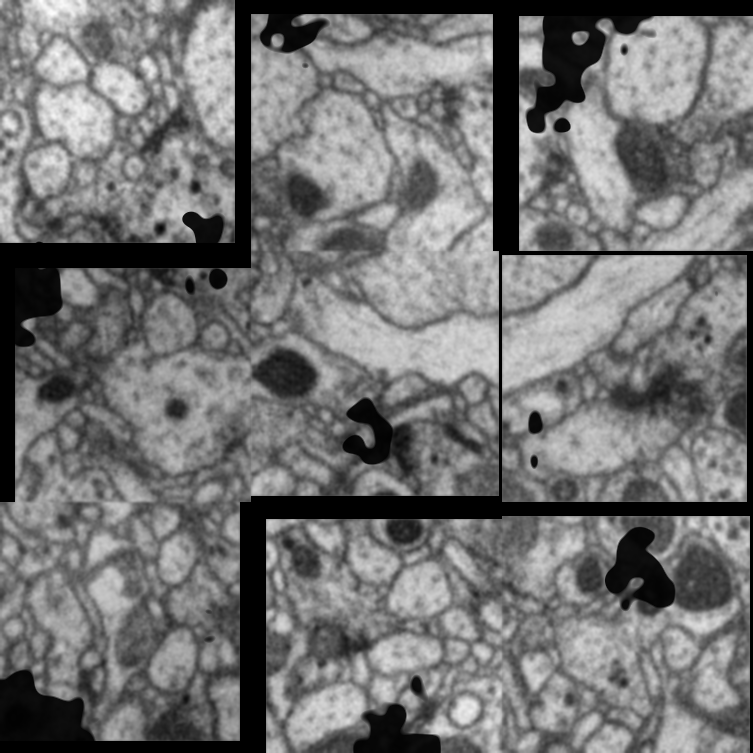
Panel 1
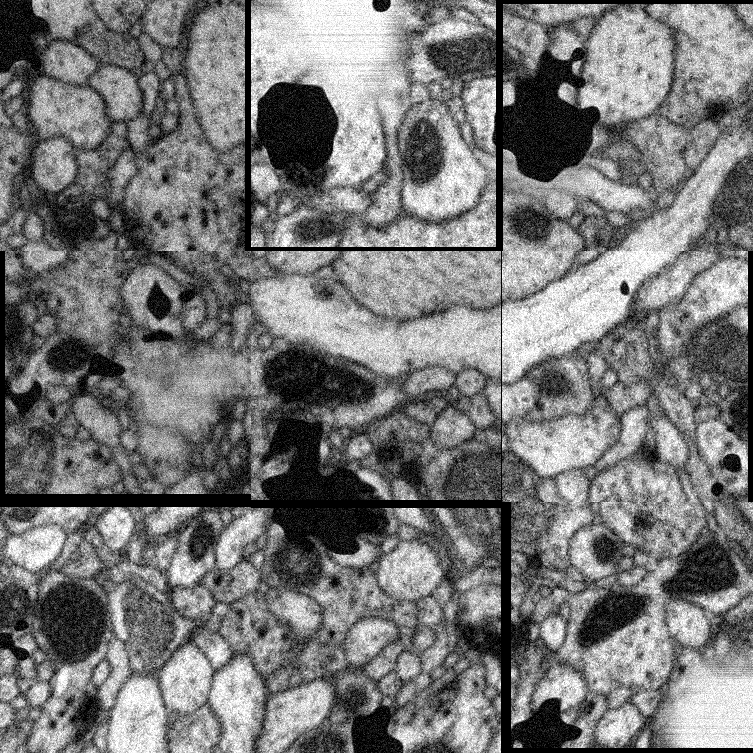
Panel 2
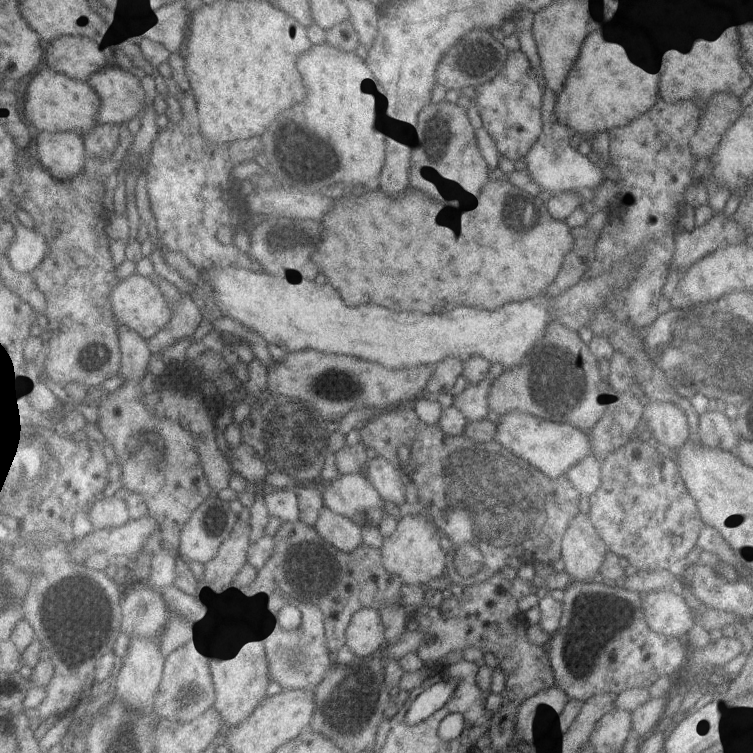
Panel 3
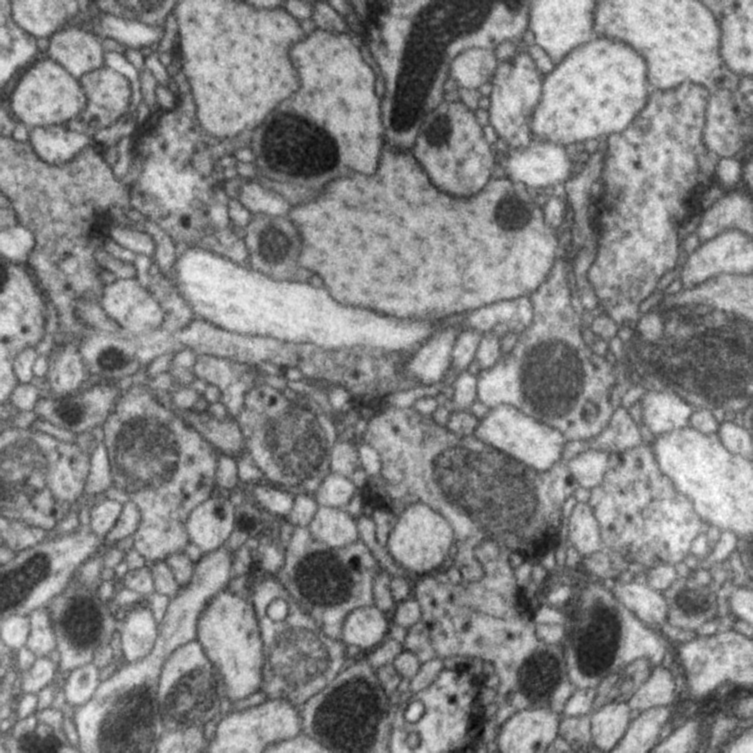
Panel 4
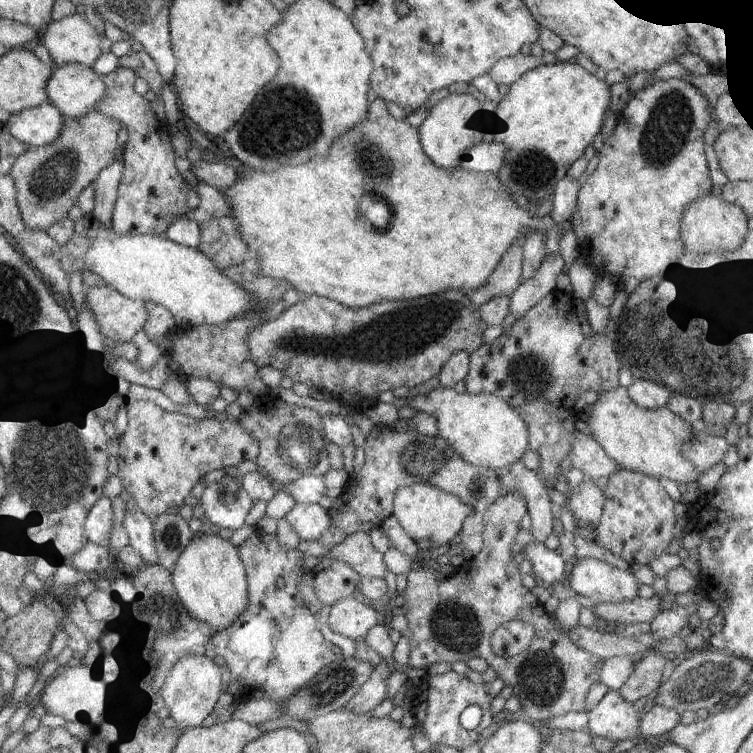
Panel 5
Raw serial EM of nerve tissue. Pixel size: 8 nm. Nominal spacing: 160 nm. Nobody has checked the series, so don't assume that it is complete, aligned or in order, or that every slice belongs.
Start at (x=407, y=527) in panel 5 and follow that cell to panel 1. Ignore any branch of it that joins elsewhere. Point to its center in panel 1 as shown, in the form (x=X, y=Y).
(x=421, y=590)

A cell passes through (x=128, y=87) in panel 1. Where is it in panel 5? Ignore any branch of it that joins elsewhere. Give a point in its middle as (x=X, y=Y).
(x=73, y=89)

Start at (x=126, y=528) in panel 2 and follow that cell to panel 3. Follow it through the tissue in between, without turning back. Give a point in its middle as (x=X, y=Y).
(x=104, y=513)

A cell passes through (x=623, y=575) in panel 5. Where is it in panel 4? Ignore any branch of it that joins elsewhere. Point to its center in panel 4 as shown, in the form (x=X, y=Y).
(x=650, y=607)

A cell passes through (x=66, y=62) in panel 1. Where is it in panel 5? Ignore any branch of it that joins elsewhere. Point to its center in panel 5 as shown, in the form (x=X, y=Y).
(x=70, y=41)

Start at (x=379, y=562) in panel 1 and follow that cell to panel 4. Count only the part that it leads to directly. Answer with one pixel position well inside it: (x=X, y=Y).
(x=332, y=527)

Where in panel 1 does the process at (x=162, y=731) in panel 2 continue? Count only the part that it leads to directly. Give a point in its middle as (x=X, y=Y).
(x=124, y=735)

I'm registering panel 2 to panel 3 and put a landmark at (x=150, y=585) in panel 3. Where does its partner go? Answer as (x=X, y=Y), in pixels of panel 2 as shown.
(x=149, y=589)

